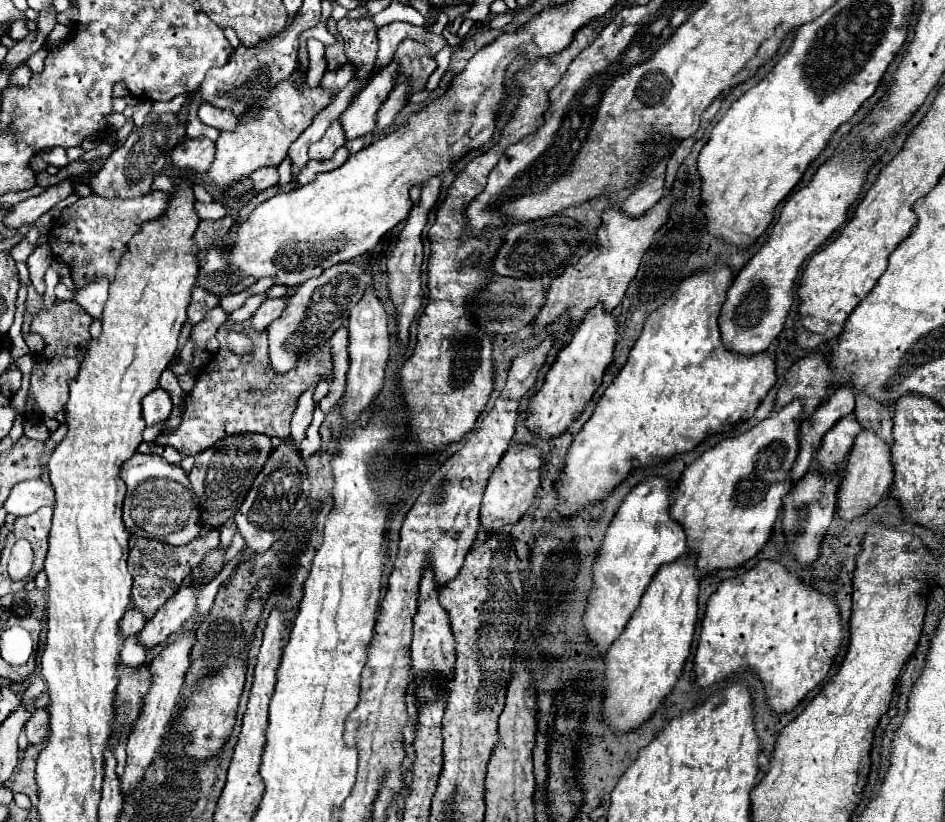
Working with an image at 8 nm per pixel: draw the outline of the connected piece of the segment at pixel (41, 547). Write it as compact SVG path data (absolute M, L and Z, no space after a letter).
M42 507L40 511L36 511L32 515L18 517L16 523L13 524L14 531L12 533L16 540L24 538L34 549L34 565L30 571L30 579L34 579L42 571L46 549L48 549L50 525L52 525L52 507Z

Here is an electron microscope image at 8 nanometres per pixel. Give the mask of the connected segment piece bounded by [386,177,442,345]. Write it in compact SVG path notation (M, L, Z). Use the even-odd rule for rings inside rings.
M432 177L428 179L426 183L418 185L412 189L412 199L414 199L414 207L410 211L410 217L406 221L406 227L402 229L400 237L398 237L398 243L388 259L388 265L386 265L386 273L388 273L388 289L390 289L390 299L394 303L394 309L396 309L396 315L398 315L398 341L402 345L408 343L408 329L410 329L410 323L414 319L414 315L418 313L420 305L422 305L422 299L424 299L424 291L422 291L422 285L420 285L420 265L422 265L422 229L428 221L428 211L434 207L434 203L438 201L438 195L440 195L440 187L442 187L442 181L440 177Z

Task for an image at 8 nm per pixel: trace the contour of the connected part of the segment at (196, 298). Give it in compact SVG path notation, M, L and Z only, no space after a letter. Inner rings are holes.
M194 287L192 289L192 303L188 307L188 319L190 319L190 323L198 323L218 303L220 303L220 299L214 293L208 293L206 289Z

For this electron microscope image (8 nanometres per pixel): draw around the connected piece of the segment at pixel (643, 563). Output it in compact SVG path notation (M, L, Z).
M648 477L626 495L606 529L600 555L596 555L596 565L592 567L592 589L582 617L584 633L600 657L624 631L656 571L686 553L684 529L668 515L670 497L672 485L666 479Z

